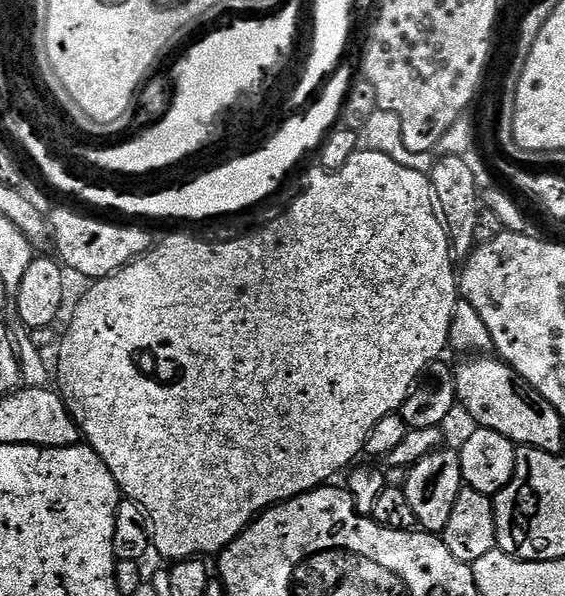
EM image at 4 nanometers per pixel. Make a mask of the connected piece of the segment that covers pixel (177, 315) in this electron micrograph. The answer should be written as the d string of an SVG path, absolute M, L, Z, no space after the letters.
M360 148L347 160L345 167L340 169L329 170L315 167L311 173L311 186L276 221L269 222L264 229L259 229L256 233L249 234L248 237L239 237L236 241L198 241L195 237L167 237L158 245L159 242L143 256L128 263L124 269L119 269L113 275L100 277L94 283L88 284L91 286L84 293L82 290L77 303L77 311L73 311L73 319L65 326L64 333L67 334L64 335L63 342L59 345L59 373L57 369L59 385L57 384L57 389L63 402L67 404L72 419L79 424L82 440L90 445L91 450L105 463L105 467L109 467L109 475L113 475L120 494L126 500L140 505L147 513L147 521L151 524L154 552L156 554L159 552L167 560L167 563L174 563L203 559L208 556L206 553L212 553L212 555L222 553L223 548L229 543L233 543L233 539L237 539L237 535L245 532L248 525L266 509L270 509L273 505L280 505L282 501L288 501L302 493L308 493L310 489L326 486L330 482L327 481L330 477L337 476L339 472L342 474L356 460L354 457L363 453L363 444L365 439L369 439L369 431L373 431L373 427L377 427L377 423L380 419L385 419L385 415L402 410L405 399L411 394L411 390L416 388L417 382L428 372L429 367L438 362L435 360L442 355L443 348L445 350L448 348L451 340L449 327L455 305L461 299L461 294L457 284L457 265L451 255L451 240L447 237L447 226L444 225L442 216L437 212L430 176L416 169L405 167L394 161L389 155L381 155L372 149Z

